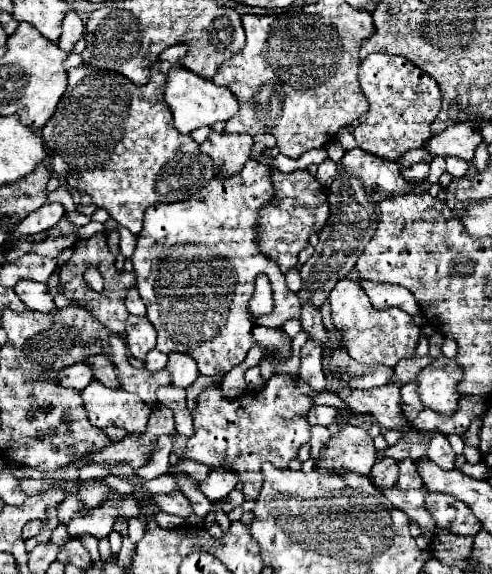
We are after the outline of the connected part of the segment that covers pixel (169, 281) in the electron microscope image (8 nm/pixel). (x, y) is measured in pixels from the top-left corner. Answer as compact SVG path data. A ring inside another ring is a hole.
M249 160L249 162L245 164L245 168L243 168L241 172L237 172L237 176L229 176L227 180L213 178L213 180L209 180L209 184L205 184L205 188L203 188L199 194L195 194L195 196L191 196L191 198L181 200L181 202L173 202L173 204L161 204L161 206L157 206L157 208L149 208L149 210L145 212L143 230L141 230L141 234L137 236L137 246L135 246L135 252L133 252L133 256L131 256L131 262L133 262L133 272L135 272L135 276L137 276L137 290L139 290L143 302L145 302L145 306L147 306L147 318L149 318L149 322L151 322L151 324L155 326L155 330L157 330L157 350L159 350L159 352L185 352L185 354L193 356L193 360L197 362L199 372L201 372L203 376L213 376L213 374L217 374L219 370L229 372L233 366L237 366L239 362L243 362L243 360L245 360L245 354L247 354L249 348L255 344L255 340L253 340L253 328L255 328L257 324L259 324L259 326L265 326L265 328L279 328L279 326L283 326L285 322L289 322L291 318L301 318L301 304L299 304L297 296L285 286L283 272L279 270L279 266L277 266L271 258L263 256L263 254L257 250L257 246L255 246L255 238L257 238L257 222L255 222L255 220L257 220L257 210L259 210L259 206L263 206L263 204L269 202L271 198L273 198L273 184L271 184L271 180L269 180L269 166L263 166L263 164L259 164L257 160ZM261 272L267 274L269 280L271 280L275 308L273 308L273 312L267 314L267 316L251 318L249 312L247 312L247 302L249 302L251 292L253 292L255 276L261 274Z

